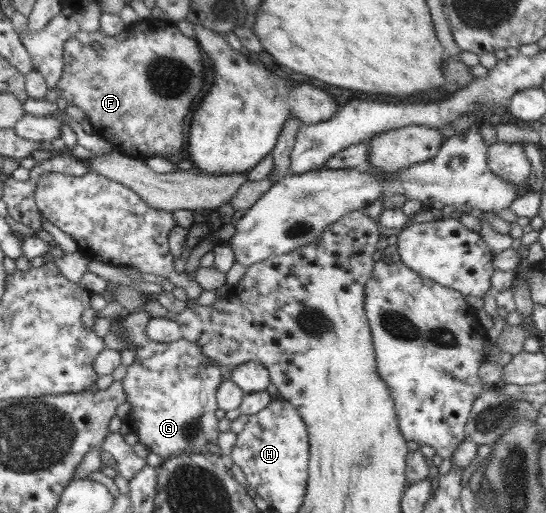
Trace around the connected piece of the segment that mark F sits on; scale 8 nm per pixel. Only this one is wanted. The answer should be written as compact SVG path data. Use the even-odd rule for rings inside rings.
M151 16L125 26L125 33L128 34L125 41L117 41L114 36L106 35L100 30L94 33L75 33L65 43L63 76L57 82L55 90L67 103L80 107L92 123L95 133L113 145L116 151L135 159L177 154L183 147L185 115L191 111L191 101L199 97L205 85L201 48L194 38L180 33L175 23ZM93 42L100 44L105 51L97 55L92 50Z

